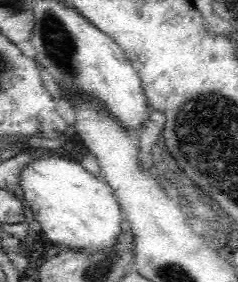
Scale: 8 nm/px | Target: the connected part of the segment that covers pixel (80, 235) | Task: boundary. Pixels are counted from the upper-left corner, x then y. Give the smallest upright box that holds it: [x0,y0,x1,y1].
[17,148,125,249]

